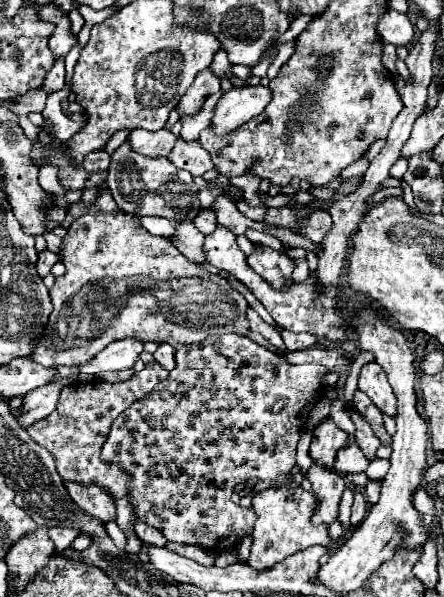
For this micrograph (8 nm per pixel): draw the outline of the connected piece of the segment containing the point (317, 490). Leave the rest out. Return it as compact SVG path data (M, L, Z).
M312 462L310 470L306 472L306 478L312 482L312 492L318 496L320 504L312 516L314 524L320 522L334 522L338 518L338 504L344 492L344 480L334 468L318 466L318 462Z

